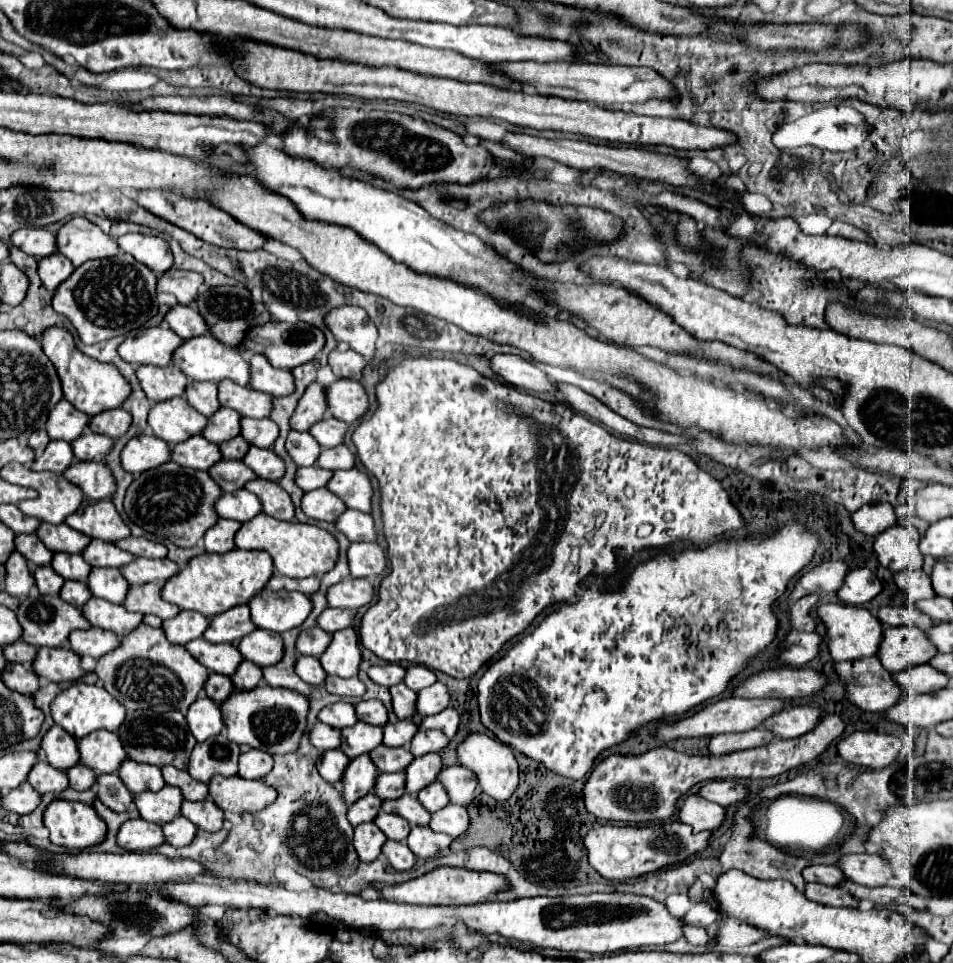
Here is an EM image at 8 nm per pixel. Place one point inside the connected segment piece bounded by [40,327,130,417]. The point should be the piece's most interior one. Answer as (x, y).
(91, 386)

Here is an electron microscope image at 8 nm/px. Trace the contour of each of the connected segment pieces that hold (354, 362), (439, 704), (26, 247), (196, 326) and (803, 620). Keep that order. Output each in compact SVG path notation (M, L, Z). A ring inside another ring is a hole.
M334 349L328 355L328 365L332 367L336 377L348 377L348 379L356 379L358 381L362 377L364 363L366 363L364 357L356 355L356 351L352 351L352 349L346 349L346 351Z
M436 681L432 687L426 687L424 691L418 691L416 713L420 713L422 717L436 715L444 707L448 707L448 701L450 701L450 693L448 693L446 685Z
M18 229L10 239L16 247L36 259L52 255L56 251L56 237L46 229Z
M174 305L164 315L164 323L182 339L190 339L196 335L208 333L202 315L192 305Z
M806 595L798 599L790 607L790 627L798 631L814 631L816 627L816 617L814 617L814 607L818 603L818 595Z

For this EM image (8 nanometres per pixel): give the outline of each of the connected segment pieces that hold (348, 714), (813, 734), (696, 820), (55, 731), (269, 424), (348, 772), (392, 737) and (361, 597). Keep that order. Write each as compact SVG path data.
M332 703L332 705L324 707L324 711L320 711L318 719L330 727L336 727L336 729L354 725L358 721L356 711L350 703Z
M824 713L820 723L808 733L794 739L778 739L764 747L734 751L728 755L692 757L668 747L656 747L642 755L610 755L596 763L584 781L584 805L598 819L624 821L624 823L654 823L674 815L674 805L682 793L700 781L712 779L764 779L776 777L802 763L818 757L834 739L844 731L838 715Z
M688 795L678 811L678 821L692 825L694 831L718 829L724 819L726 809L718 803L706 801L700 795Z
M52 725L46 735L42 737L40 749L46 753L46 759L52 767L66 771L72 765L78 763L78 747L76 747L76 739L72 739L72 735L68 735L66 731L62 731L60 727Z
M244 419L240 421L240 435L256 447L272 447L278 437L278 425L270 419Z
M358 755L348 763L348 769L344 769L344 779L342 783L342 795L344 803L352 805L360 797L372 791L372 785L376 781L376 767L368 755Z
M410 719L398 721L398 723L386 723L382 743L388 747L402 747L404 743L408 743L414 737L416 729L418 727Z
M348 577L326 591L326 599L330 607L340 607L340 609L350 609L350 607L362 607L370 603L374 597L374 587L368 579L354 579Z

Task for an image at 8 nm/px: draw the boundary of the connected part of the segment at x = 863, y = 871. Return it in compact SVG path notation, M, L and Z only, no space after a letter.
M854 853L854 855L840 855L836 867L844 873L848 881L856 881L860 885L878 887L886 885L892 879L890 865L876 855L870 853Z

